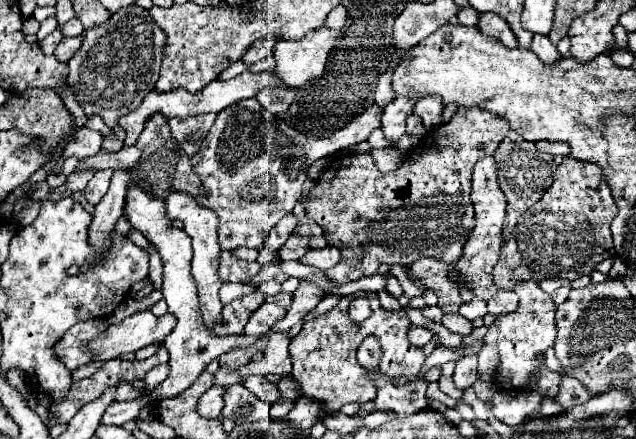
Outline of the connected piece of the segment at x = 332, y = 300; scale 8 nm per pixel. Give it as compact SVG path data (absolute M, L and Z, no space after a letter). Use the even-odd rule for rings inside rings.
M331 293L331 295L325 295L325 297L323 297L321 301L319 301L319 305L317 305L317 309L315 309L317 313L315 313L313 317L325 315L327 311L331 311L331 309L333 309L333 307L335 307L335 305L337 305L338 303L339 303L339 295L333 295L333 293Z

